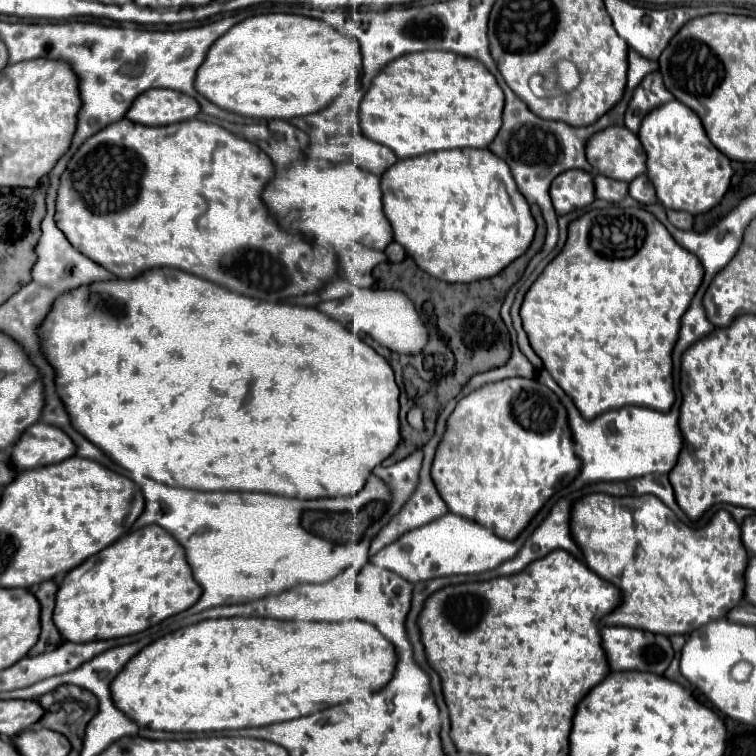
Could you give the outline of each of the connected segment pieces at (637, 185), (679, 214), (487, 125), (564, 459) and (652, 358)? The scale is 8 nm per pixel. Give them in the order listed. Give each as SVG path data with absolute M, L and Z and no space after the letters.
M640 175L636 177L632 183L630 183L630 197L636 199L638 203L642 205L650 205L650 203L656 203L656 195L654 195L654 187L650 185L648 177L646 175Z
M666 209L666 217L678 229L690 229L692 221L694 221L694 217L690 213L684 213L684 211L670 211L670 209Z
M422 51L394 59L394 63L388 63L388 67L374 77L374 83L360 103L360 129L368 139L390 147L398 159L440 149L488 147L502 125L502 107L502 89L494 75L488 73L476 59L454 55L450 51Z
M502 379L462 397L446 421L446 431L436 447L430 475L444 503L454 515L490 527L502 539L514 539L552 497L558 483L576 477L580 463L574 455L566 409L558 397L536 379Z
M606 207L606 209L592 209L584 213L582 217L574 219L568 225L568 239L562 251L546 265L546 269L540 273L540 277L532 283L528 293L524 295L520 317L522 327L528 335L528 341L536 355L544 361L544 367L552 375L552 379L566 391L566 395L574 401L578 411L582 411L584 419L594 419L600 413L606 413L610 409L618 409L624 405L642 405L642 407L654 407L658 411L668 411L674 403L674 389L672 389L672 347L678 339L680 329L680 317L688 309L700 281L702 281L702 265L696 255L690 255L686 249L682 249L672 235L666 231L666 227L648 211L640 207Z

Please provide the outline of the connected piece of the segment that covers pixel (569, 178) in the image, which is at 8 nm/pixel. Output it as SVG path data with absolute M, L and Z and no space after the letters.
M570 169L558 175L550 187L550 199L558 215L582 209L594 201L592 175L580 169Z

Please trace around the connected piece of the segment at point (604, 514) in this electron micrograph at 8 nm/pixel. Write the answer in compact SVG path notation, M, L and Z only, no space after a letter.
M590 493L582 499L578 499L574 505L572 505L572 511L570 511L570 533L572 533L572 539L576 541L576 545L580 547L582 551L582 557L584 557L584 563L596 573L600 575L604 581L612 583L614 587L620 587L620 605L610 611L608 615L602 617L600 625L624 625L624 627L634 627L634 629L642 629L642 631L650 631L650 633L660 633L660 635L676 635L676 633L692 633L694 629L706 625L708 621L714 621L714 619L722 619L732 607L736 607L740 601L742 601L742 595L744 595L744 569L746 569L746 563L748 563L748 551L744 549L742 541L740 541L740 527L738 523L732 519L732 515L724 509L716 511L712 515L712 519L700 527L700 529L694 529L684 525L672 509L668 509L656 495L644 495L644 511L634 511L626 505L626 499L624 497L612 497L612 495L606 495L606 493Z

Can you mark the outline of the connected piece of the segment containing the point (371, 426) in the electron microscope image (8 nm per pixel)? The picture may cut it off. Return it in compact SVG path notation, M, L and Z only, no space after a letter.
M154 267L134 279L108 279L76 287L76 291L66 291L66 295L60 295L54 307L50 307L48 317L42 321L42 327L38 327L38 335L42 335L42 355L56 373L56 389L58 395L62 395L62 403L66 403L66 413L74 429L116 465L158 483L196 491L278 493L298 499L354 495L364 487L372 469L380 465L400 441L400 391L392 367L350 329L314 307L244 297L192 273L174 267Z

